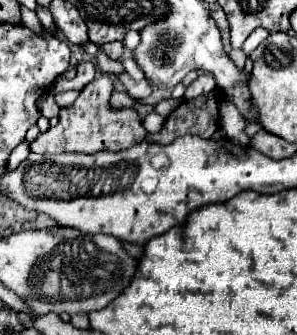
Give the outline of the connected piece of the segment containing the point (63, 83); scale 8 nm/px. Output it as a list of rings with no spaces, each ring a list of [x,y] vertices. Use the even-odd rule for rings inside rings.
[[[80,62],[76,68],[76,76],[72,80],[58,80],[52,88],[52,92],[64,92],[64,90],[82,90],[86,84],[90,84],[96,76],[96,66],[92,62]]]

